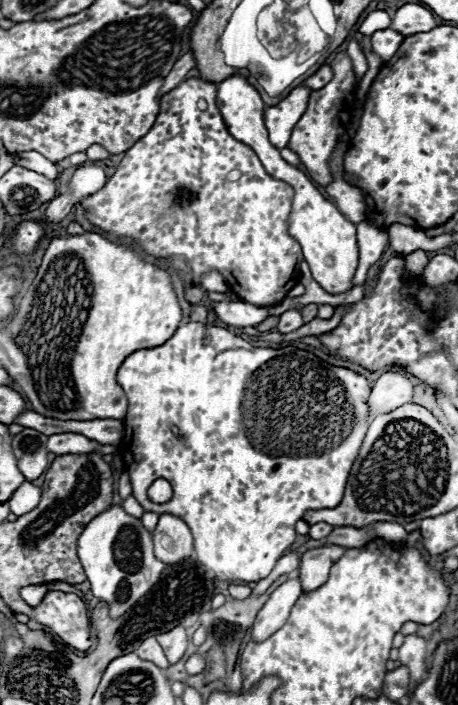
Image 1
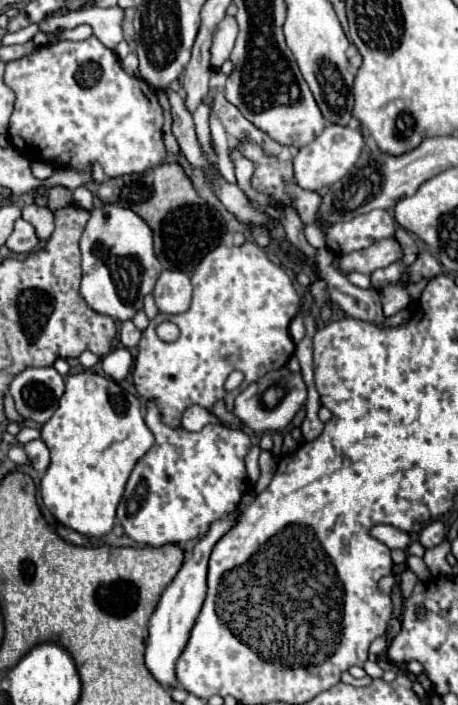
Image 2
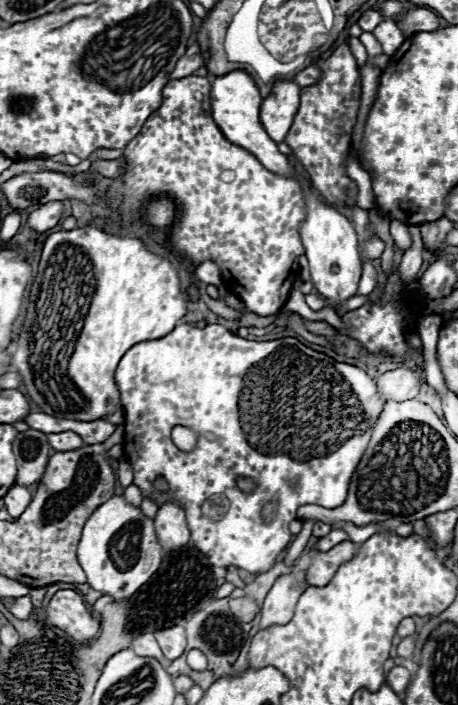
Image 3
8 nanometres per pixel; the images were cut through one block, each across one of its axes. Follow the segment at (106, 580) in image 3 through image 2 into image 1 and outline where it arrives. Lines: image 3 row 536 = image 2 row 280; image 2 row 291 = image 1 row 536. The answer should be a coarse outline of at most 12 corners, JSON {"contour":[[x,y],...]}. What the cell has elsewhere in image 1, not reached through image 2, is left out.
{"contour":[[112,504],[78,540],[110,616],[160,580],[152,534]]}

